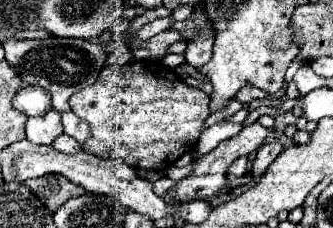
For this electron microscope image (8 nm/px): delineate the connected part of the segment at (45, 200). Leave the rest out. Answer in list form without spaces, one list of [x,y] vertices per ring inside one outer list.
[[[56,174],[32,178],[32,180],[24,182],[24,184],[28,184],[28,188],[34,192],[34,196],[38,196],[38,200],[50,212],[56,212],[66,200],[84,194],[84,188],[80,188],[78,184],[72,184],[68,178],[56,176]]]

